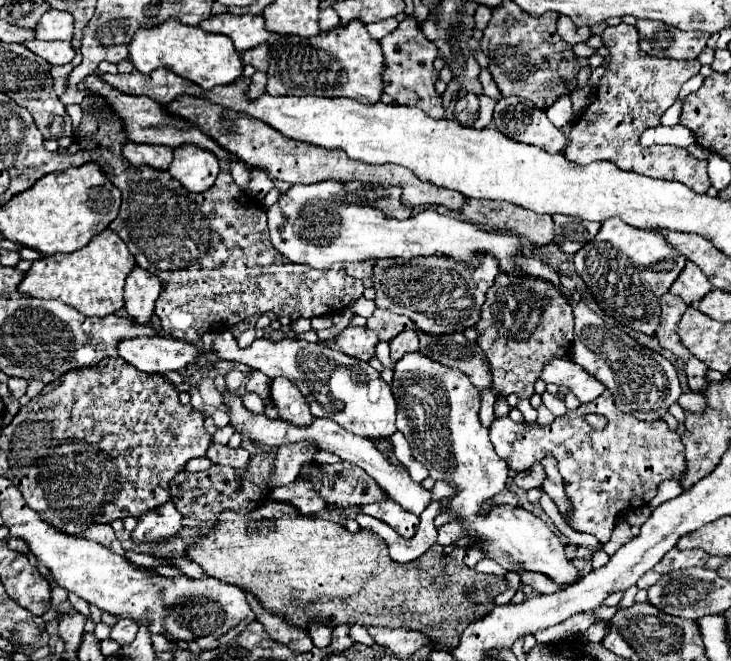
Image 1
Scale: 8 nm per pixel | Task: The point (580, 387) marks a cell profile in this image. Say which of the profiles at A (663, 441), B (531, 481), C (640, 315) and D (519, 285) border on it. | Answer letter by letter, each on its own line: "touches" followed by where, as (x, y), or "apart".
A: touches (595, 399)
B: apart
C: apart
D: touches (550, 362)

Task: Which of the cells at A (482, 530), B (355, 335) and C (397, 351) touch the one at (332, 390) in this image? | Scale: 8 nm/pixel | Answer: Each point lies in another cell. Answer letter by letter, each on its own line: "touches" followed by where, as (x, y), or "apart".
A: touches (395, 407)
B: touches (353, 357)
C: apart

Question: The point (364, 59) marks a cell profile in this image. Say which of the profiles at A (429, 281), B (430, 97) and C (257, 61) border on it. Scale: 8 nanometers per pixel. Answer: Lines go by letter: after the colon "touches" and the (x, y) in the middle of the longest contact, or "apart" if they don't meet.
A: apart
B: touches (385, 65)
C: touches (269, 56)

